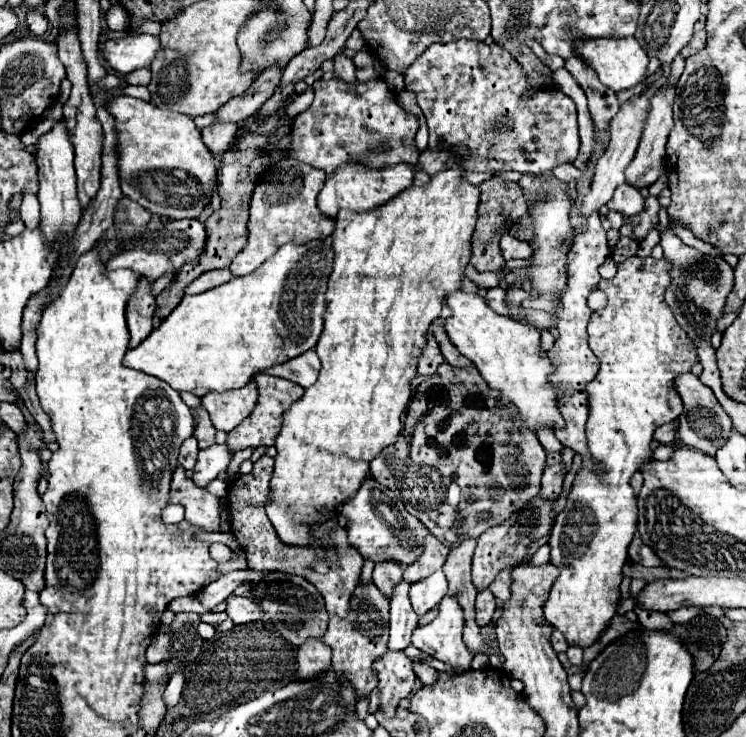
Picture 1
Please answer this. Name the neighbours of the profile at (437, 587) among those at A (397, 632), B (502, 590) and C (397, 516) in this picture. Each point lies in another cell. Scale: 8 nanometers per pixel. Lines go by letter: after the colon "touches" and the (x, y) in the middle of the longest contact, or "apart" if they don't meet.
A: touches (411, 603)
B: apart
C: apart

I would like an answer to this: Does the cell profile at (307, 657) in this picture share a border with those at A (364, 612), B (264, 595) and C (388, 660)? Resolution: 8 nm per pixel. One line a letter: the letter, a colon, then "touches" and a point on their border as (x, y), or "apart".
A: touches (330, 651)
B: touches (307, 639)
C: apart

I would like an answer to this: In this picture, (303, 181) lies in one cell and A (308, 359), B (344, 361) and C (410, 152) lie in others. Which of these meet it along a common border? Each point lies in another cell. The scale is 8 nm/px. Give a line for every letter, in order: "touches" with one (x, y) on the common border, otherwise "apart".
A: apart
B: touches (333, 229)
C: touches (309, 164)

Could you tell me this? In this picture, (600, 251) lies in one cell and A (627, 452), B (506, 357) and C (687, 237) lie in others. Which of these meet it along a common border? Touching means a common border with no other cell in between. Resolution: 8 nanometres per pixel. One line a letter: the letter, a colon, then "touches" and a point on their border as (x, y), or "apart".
A: touches (587, 396)
B: touches (555, 392)
C: apart

